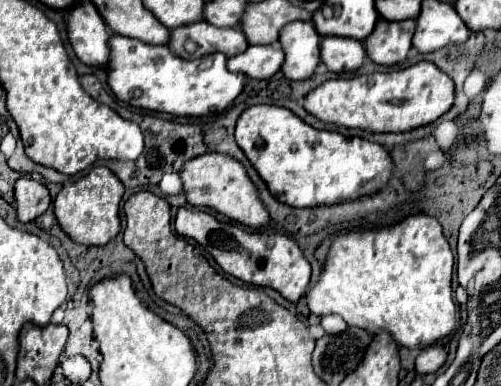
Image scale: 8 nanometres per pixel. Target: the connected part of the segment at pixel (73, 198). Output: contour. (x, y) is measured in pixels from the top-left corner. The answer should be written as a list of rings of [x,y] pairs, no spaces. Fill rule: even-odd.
[[[95,166],[79,178],[73,184],[65,184],[61,192],[57,194],[53,206],[55,206],[55,218],[63,232],[77,244],[85,246],[105,246],[109,240],[113,240],[121,230],[119,220],[119,202],[123,198],[123,184],[121,180],[105,166]]]

